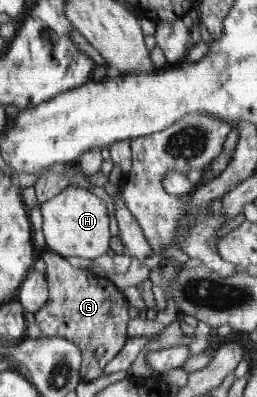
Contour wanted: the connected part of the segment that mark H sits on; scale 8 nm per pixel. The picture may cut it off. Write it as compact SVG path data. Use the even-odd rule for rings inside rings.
M68 187L41 204L45 249L64 258L78 256L94 259L110 248L110 217L106 204L84 188Z

